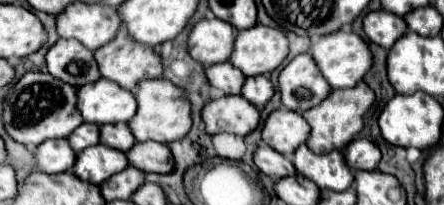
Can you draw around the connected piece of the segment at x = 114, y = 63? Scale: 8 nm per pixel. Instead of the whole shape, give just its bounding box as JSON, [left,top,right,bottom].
[95,27,163,91]

